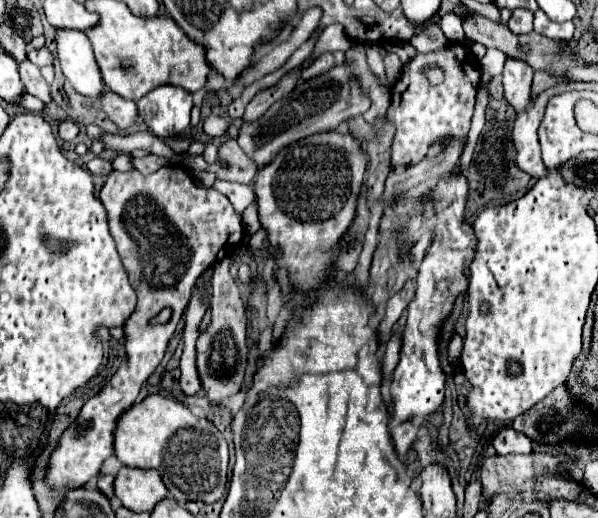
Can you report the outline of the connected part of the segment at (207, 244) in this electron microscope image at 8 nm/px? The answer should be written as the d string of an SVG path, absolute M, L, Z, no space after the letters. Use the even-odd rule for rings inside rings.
M163 166L149 176L143 176L137 168L125 174L113 170L99 192L99 200L105 204L109 230L137 292L137 308L123 326L127 360L103 390L85 402L77 420L63 432L57 450L51 454L47 478L55 488L77 488L99 474L103 460L113 454L115 422L133 406L141 384L163 360L195 280L217 260L231 254L243 238L241 214L233 210L229 198L213 188L199 188L185 166ZM163 308L173 312L167 322L157 320Z

